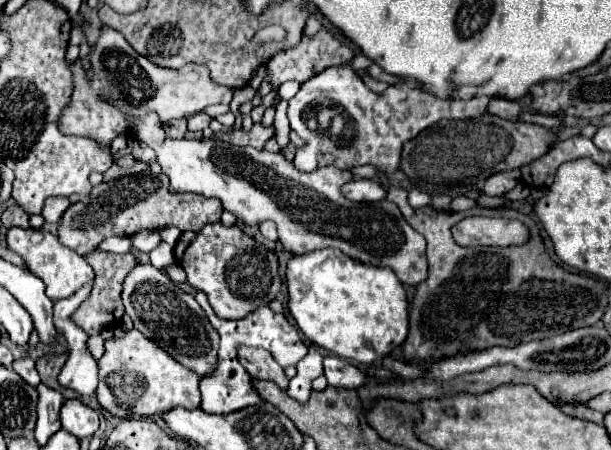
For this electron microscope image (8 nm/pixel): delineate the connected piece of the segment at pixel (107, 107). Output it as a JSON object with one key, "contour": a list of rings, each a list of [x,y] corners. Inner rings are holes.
{"contour":[[[107,26],[101,30],[101,38],[93,46],[89,58],[95,70],[93,82],[87,82],[85,70],[81,68],[81,60],[71,64],[75,76],[75,90],[69,108],[61,116],[59,130],[63,134],[81,134],[93,138],[103,146],[109,146],[117,134],[129,132],[127,114],[141,116],[157,112],[161,120],[183,118],[189,114],[197,114],[211,104],[229,104],[233,96],[231,88],[211,82],[209,70],[205,66],[185,64],[179,70],[155,66],[145,56],[137,54],[133,46],[123,38],[123,34]],[[105,94],[109,94],[111,102],[105,100]]]}

